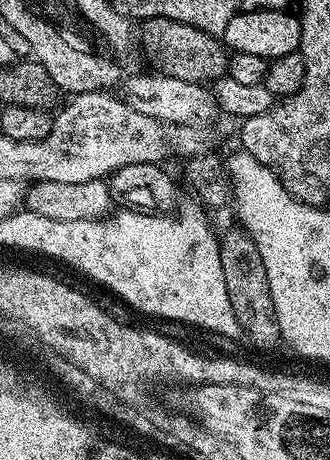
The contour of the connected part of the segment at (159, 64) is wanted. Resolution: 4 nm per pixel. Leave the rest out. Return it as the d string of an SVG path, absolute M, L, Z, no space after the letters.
M152 17L140 29L140 41L144 46L145 56L155 70L167 77L184 79L188 83L212 83L227 76L231 54L225 44L215 34L205 33L188 23L180 23L163 17Z

